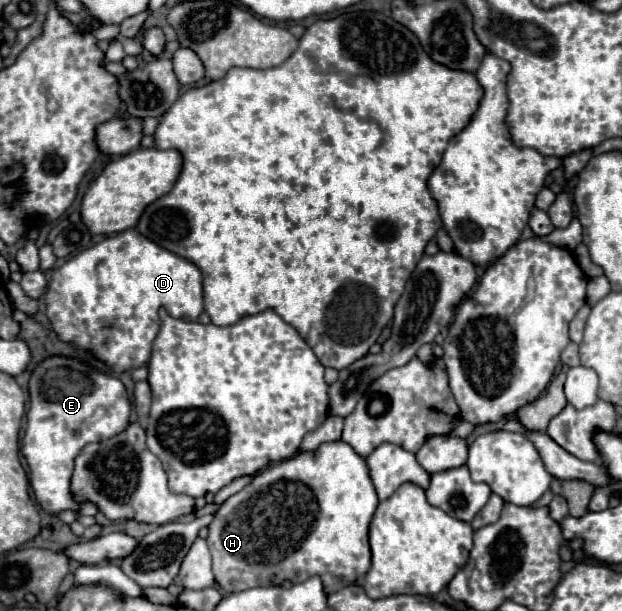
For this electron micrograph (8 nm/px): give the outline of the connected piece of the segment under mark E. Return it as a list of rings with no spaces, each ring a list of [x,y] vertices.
[[[50,356],[42,360],[40,366],[34,368],[30,376],[30,410],[26,416],[26,434],[22,442],[22,454],[26,456],[26,462],[30,468],[30,484],[32,484],[34,496],[48,514],[58,514],[62,510],[78,510],[82,506],[82,502],[74,500],[70,490],[74,460],[82,452],[82,448],[90,442],[110,440],[112,436],[128,428],[132,404],[126,394],[126,388],[118,382],[120,382],[118,378],[98,372],[78,358]]]

